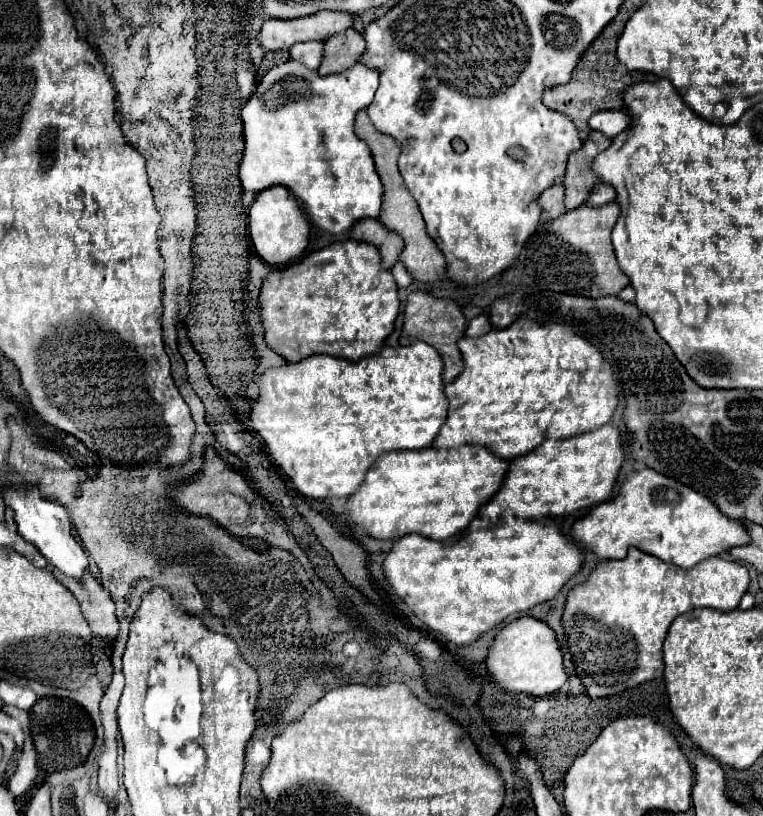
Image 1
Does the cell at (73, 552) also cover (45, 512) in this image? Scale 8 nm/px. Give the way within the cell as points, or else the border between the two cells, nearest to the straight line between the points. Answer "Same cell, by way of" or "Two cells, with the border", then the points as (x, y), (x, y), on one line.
Same cell, by way of (51, 534)

